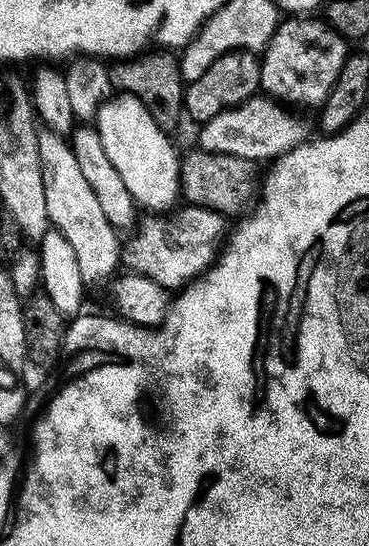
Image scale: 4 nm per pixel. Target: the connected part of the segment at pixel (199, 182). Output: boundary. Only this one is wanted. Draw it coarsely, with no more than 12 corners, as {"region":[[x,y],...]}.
{"region":[[195,148],[180,193],[213,213],[241,214],[260,189],[255,162]]}

